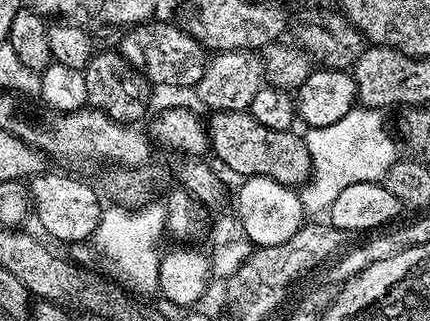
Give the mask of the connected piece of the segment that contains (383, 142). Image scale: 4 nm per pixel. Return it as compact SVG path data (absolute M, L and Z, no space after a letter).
M357 107L342 115L338 123L330 123L330 127L314 127L303 134L312 160L311 177L299 190L305 214L327 214L334 199L338 199L338 191L350 187L350 183L383 182L390 167L398 160L398 141L390 129L388 134L384 117L379 109Z

